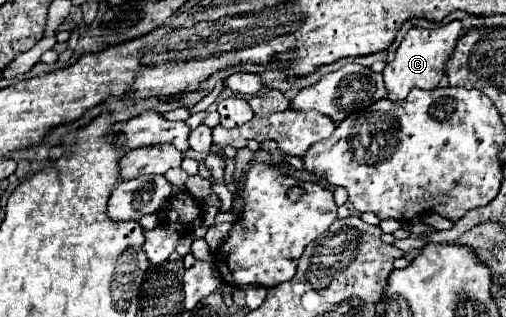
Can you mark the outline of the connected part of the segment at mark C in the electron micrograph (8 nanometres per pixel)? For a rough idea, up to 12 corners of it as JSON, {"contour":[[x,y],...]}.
{"contour":[[462,22],[410,28],[382,76],[390,100],[432,90]]}

